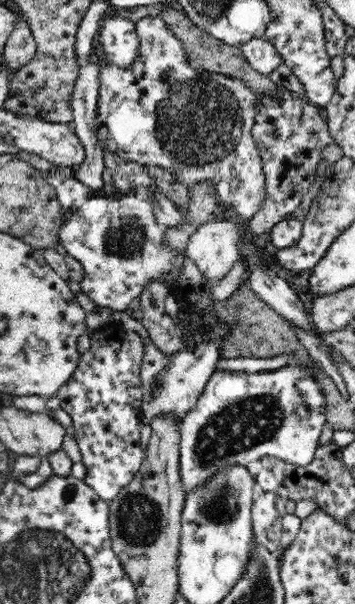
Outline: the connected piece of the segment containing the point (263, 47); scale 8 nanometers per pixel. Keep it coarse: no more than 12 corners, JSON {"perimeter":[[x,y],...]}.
{"perimeter":[[265,38],[240,48],[249,65],[264,76],[284,64]]}

